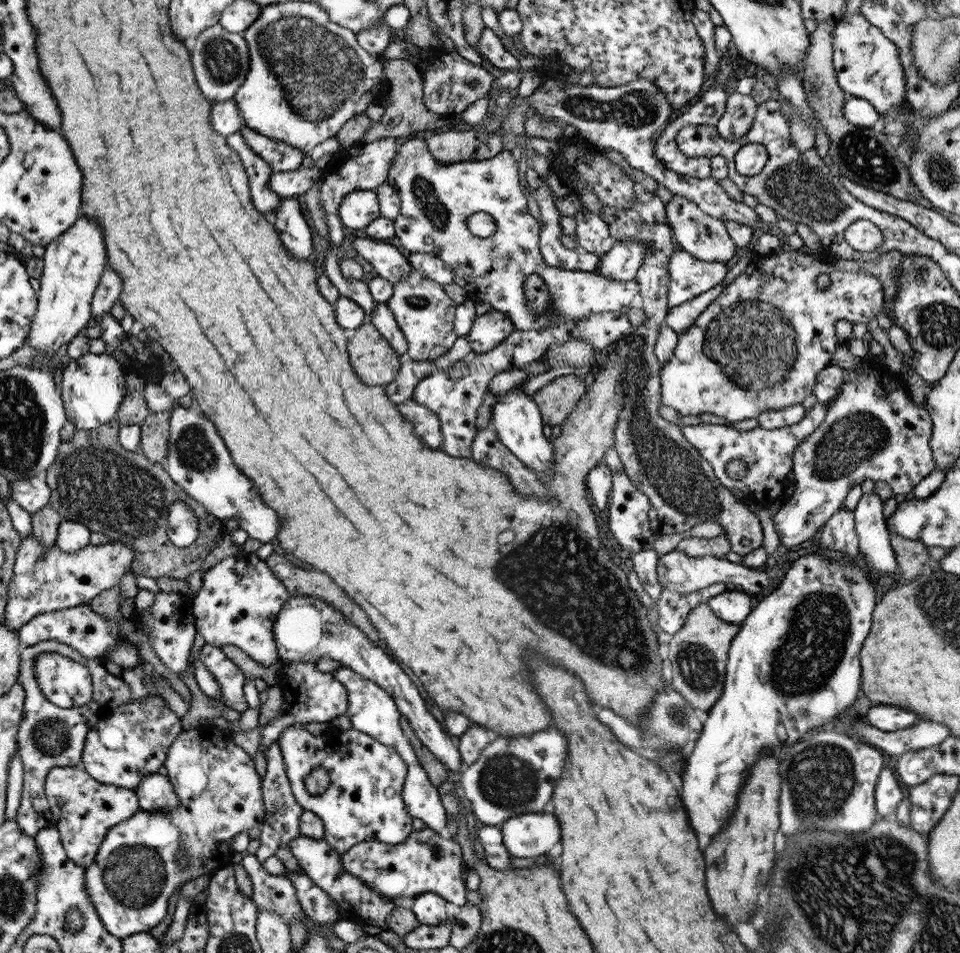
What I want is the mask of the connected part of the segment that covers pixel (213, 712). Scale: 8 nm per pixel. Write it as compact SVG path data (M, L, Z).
M201 634L200 636L196 636L196 652L192 652L192 660L188 661L188 672L180 674L192 696L192 701L189 704L190 709L180 719L180 725L182 725L183 730L204 727L199 722L201 718L212 721L213 718L219 715L222 715L228 719L228 721L233 722L233 725L238 725L238 721L240 721L240 717L242 716L242 713L236 712L236 710L226 707L223 703L220 704L220 702L216 702L206 696L196 682L194 676L194 660L198 659L198 656L200 655L199 652L205 644L206 641Z

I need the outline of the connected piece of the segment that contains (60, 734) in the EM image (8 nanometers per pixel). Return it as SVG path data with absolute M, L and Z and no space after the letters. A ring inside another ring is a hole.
M47 640L34 646L22 647L21 651L22 666L19 667L18 681L23 684L25 700L16 742L17 752L22 757L24 772L20 806L15 819L28 836L35 837L45 828L54 827L50 802L46 795L46 780L51 768L81 767L83 748L87 742L87 734L92 727L130 702L145 703L145 698L150 694L150 690L134 670L118 668L108 658L86 658L71 646L57 640ZM43 652L60 653L65 658L79 662L83 669L89 671L93 684L93 697L88 704L64 709L48 701L47 697L42 694L35 677L35 660Z

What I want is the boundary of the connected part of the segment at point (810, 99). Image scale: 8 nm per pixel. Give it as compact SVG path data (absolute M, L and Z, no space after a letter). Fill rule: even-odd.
M819 24L818 29L810 32L809 45L807 48L806 58L803 60L802 82L806 92L806 100L811 110L813 117L817 118L824 127L829 138L829 157L834 169L839 171L839 174L845 176L848 180L861 184L869 189L874 189L883 193L891 194L900 200L907 200L926 208L934 206L921 192L920 189L912 182L909 170L906 166L906 160L901 154L900 148L892 146L888 143L888 138L885 133L876 132L872 127L856 126L850 124L843 115L843 97L844 92L838 86L836 79L836 71L833 65L833 34L835 26L830 24Z

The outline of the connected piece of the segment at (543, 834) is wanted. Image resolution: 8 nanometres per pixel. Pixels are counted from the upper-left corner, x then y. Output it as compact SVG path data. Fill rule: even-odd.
M532 812L514 816L500 827L507 851L514 858L547 854L561 840L560 826L552 813Z

